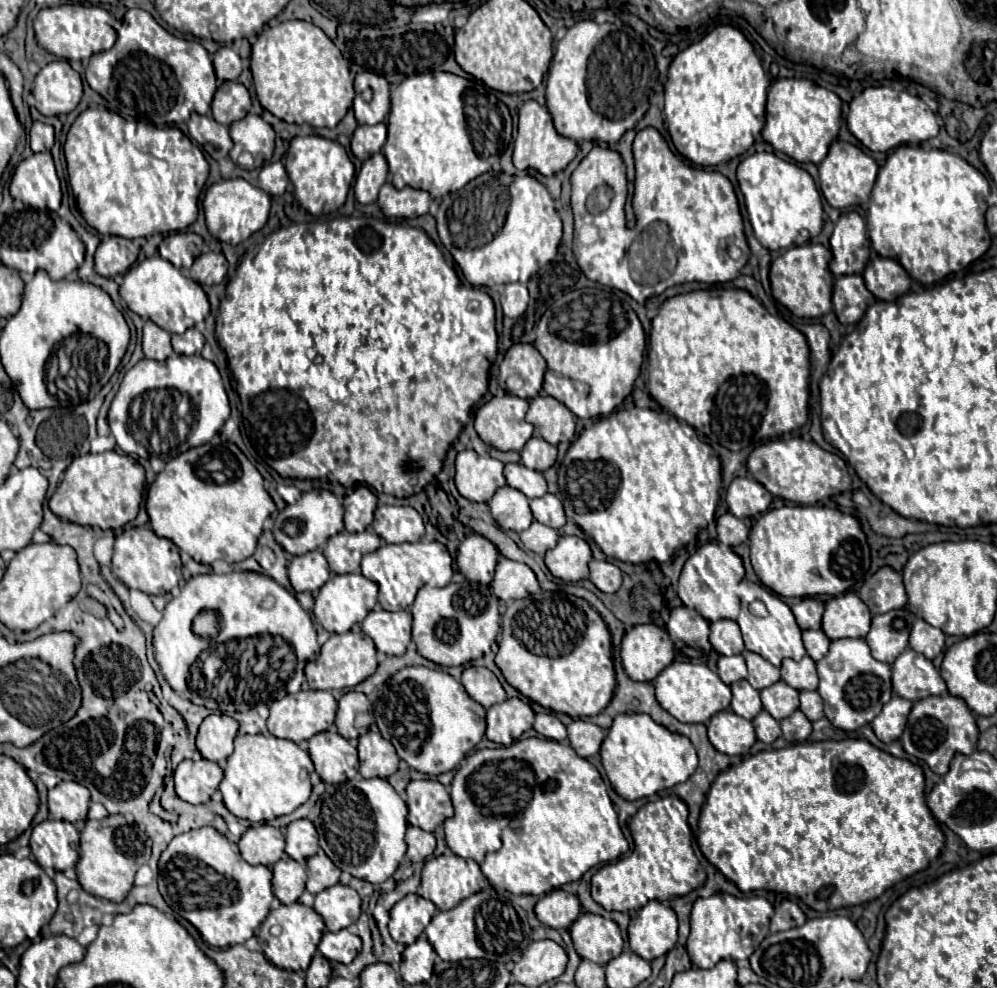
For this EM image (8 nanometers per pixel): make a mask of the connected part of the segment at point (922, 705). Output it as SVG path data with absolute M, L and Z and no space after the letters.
M937 695L913 703L913 709L907 717L907 727L901 735L901 745L907 755L927 763L933 773L945 775L949 771L949 761L953 759L953 755L971 755L977 747L977 739L979 729L975 723L975 715L967 707L967 703L955 695Z

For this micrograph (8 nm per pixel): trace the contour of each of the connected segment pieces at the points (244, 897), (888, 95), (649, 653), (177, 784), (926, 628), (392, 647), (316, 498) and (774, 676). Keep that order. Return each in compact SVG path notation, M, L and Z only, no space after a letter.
M213 827L191 829L189 833L177 835L167 845L167 849L161 853L159 859L159 891L163 899L167 899L167 905L175 913L185 917L189 923L193 923L199 929L203 941L213 947L229 947L251 939L255 929L267 917L271 903L275 899L271 891L271 871L263 865L249 865L241 857L239 847Z
M869 87L849 105L847 115L849 131L871 151L889 151L899 145L919 145L939 133L935 113L907 91L895 91L891 87Z
M653 623L635 625L623 635L621 659L631 679L653 681L673 661L671 637Z
M185 759L174 771L174 787L177 795L193 805L207 803L217 791L223 769L207 759Z
M917 619L909 635L909 647L927 659L933 659L945 649L945 635L937 627L931 627L927 621Z
M373 609L361 623L361 629L373 639L381 653L403 655L411 643L411 613Z
M307 491L303 493L297 503L287 505L275 519L273 525L273 535L277 539L277 543L289 551L291 555L305 555L313 549L323 549L327 539L337 535L339 531L343 531L343 505L339 503L339 499L327 491Z
M745 651L743 653L745 661L747 661L747 669L749 669L749 677L747 681L757 689L765 689L773 683L777 683L781 677L779 677L779 669L775 665L771 665L769 661L765 661L761 655L757 653L751 653L751 651Z

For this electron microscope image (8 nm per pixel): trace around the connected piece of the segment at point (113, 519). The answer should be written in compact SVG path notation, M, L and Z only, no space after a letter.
M107 416L104 420L102 417L97 419L98 438L91 442L90 452L75 457L73 463L65 469L63 481L49 499L49 509L55 511L55 515L59 515L61 519L67 519L71 523L89 527L97 525L105 531L123 527L125 523L137 517L139 505L144 498L146 478L143 467L131 455L121 455L126 453L120 447L115 450L117 446L115 437L111 433L101 431L111 431Z

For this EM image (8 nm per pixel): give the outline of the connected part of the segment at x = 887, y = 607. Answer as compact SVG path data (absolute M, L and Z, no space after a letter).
M881 567L859 591L859 597L867 603L871 615L901 609L907 603L903 577L891 567Z

